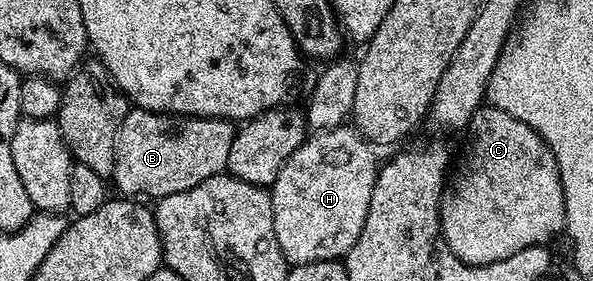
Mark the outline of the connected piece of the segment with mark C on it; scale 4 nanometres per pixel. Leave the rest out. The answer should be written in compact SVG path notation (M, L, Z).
M492 106L479 107L467 132L473 135L469 140L469 153L461 169L448 177L441 194L441 234L450 250L468 264L490 264L503 262L503 258L511 258L511 254L519 254L519 250L531 246L548 245L548 240L562 235L565 232L563 182L555 154L539 133L519 122L519 118L511 118L511 114Z

